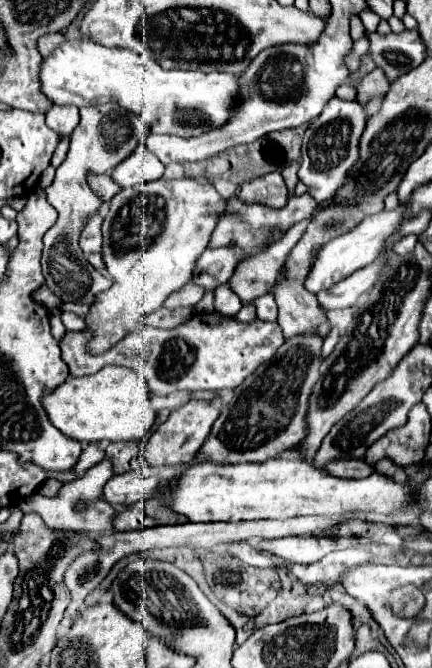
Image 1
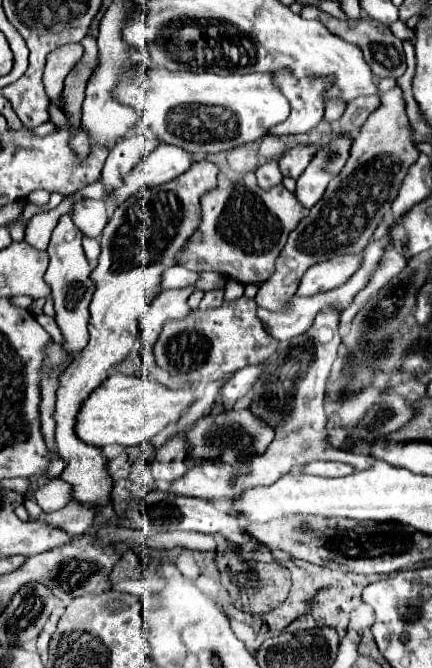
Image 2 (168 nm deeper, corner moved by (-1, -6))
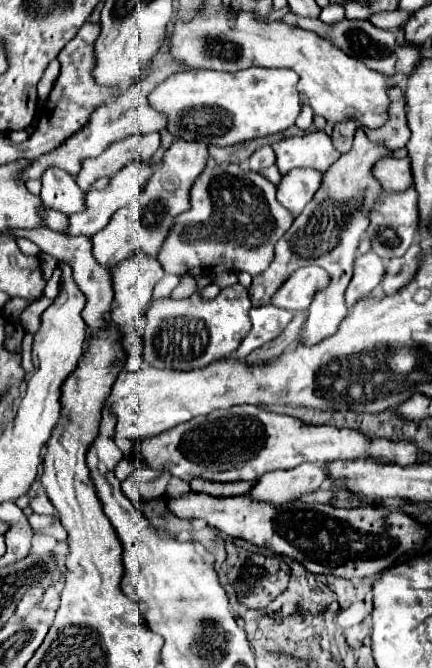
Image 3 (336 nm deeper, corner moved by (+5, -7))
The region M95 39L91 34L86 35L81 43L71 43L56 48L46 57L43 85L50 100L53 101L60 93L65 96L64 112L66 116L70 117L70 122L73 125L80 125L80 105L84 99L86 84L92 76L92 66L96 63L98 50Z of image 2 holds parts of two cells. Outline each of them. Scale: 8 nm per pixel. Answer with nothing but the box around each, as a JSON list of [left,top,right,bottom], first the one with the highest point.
[[62,34,98,125],[42,43,84,101]]

